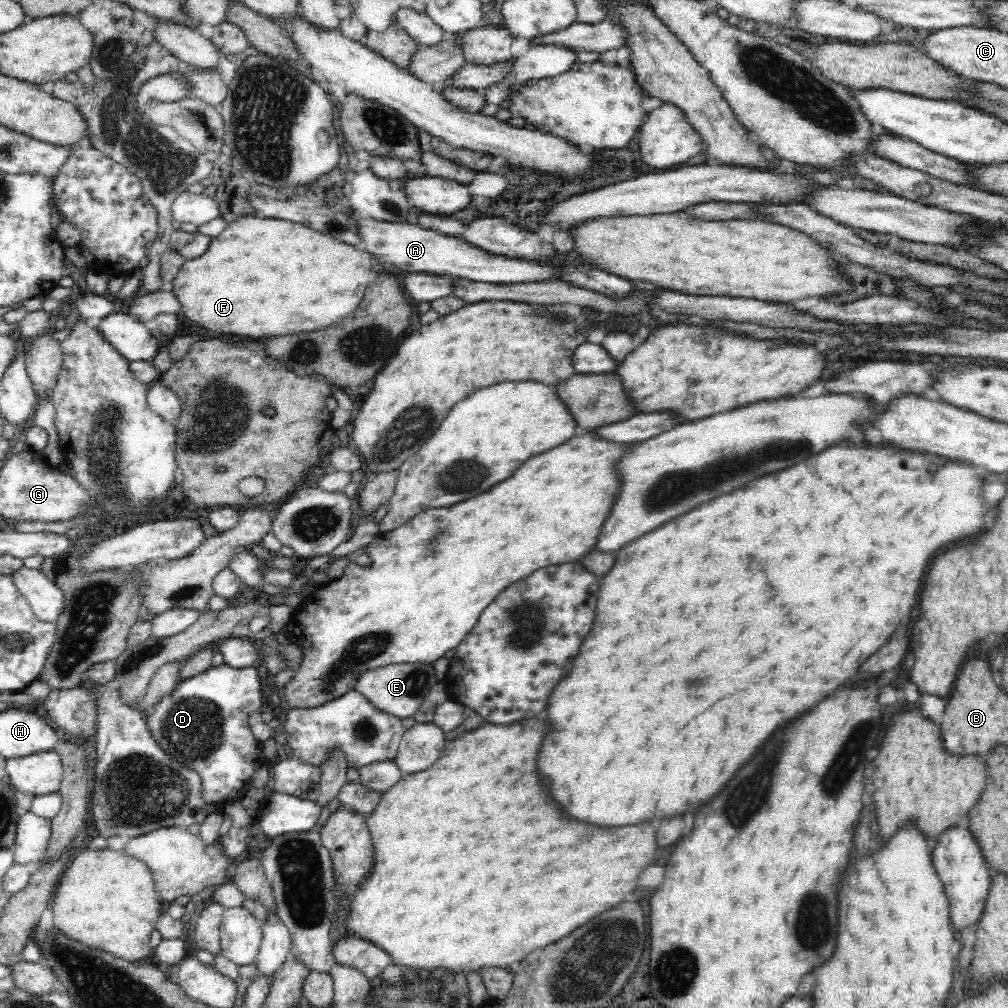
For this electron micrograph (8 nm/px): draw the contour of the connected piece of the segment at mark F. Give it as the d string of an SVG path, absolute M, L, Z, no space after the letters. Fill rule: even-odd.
M244 216L229 223L229 228L212 238L202 256L181 265L172 291L182 304L184 316L208 330L252 338L320 331L359 307L371 284L368 279L372 272L370 259L368 251L303 224Z

